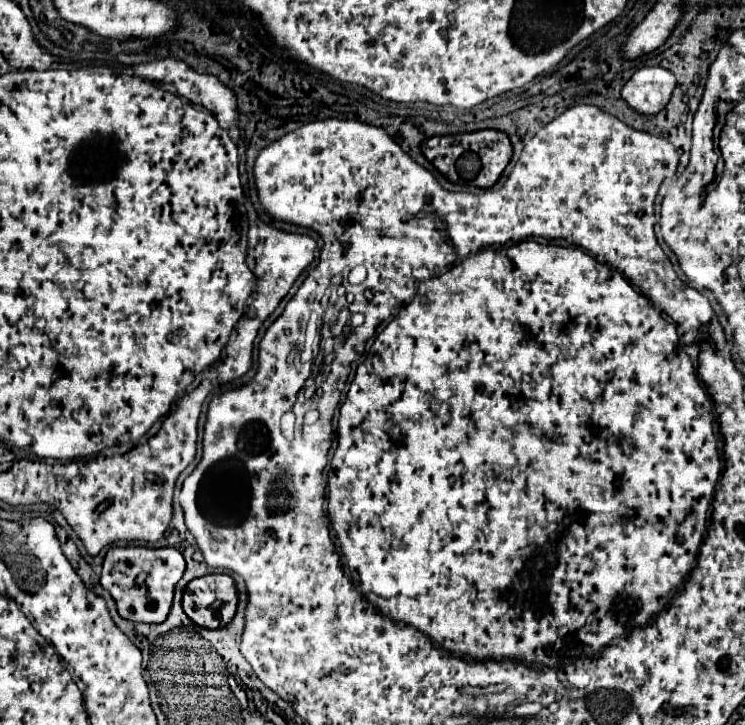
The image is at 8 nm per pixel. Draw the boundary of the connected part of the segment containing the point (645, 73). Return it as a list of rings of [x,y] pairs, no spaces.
[[[643,66],[623,86],[621,96],[639,114],[659,114],[675,90],[675,76],[661,66]]]

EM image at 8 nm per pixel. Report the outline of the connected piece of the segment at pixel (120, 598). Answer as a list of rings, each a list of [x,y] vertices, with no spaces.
[[[127,546],[127,548],[111,548],[103,560],[101,586],[113,596],[119,616],[131,622],[147,622],[159,624],[167,618],[173,602],[175,584],[181,580],[185,572],[183,554],[175,548],[143,548],[143,546]]]

